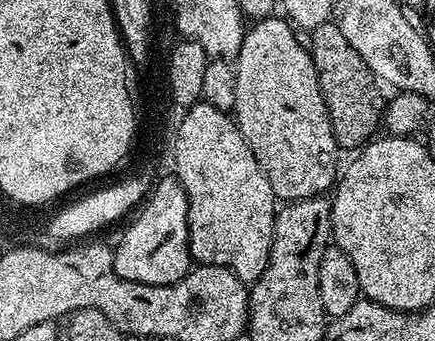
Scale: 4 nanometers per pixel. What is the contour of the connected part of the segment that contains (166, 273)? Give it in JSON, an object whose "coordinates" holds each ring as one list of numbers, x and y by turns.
{"coordinates":[[159,178,151,186,149,194,144,202,137,208,134,220,126,227,126,232,122,235,122,240,112,251,112,266,115,273,121,279,136,281,144,285,168,285,183,279,192,270,192,260,190,258,190,234,188,233,188,201,186,191,177,178]]}

